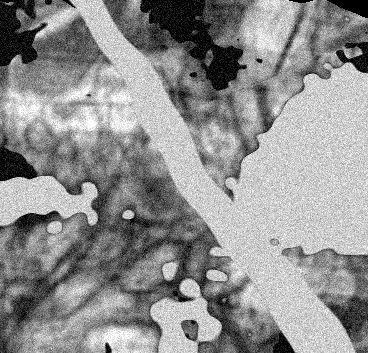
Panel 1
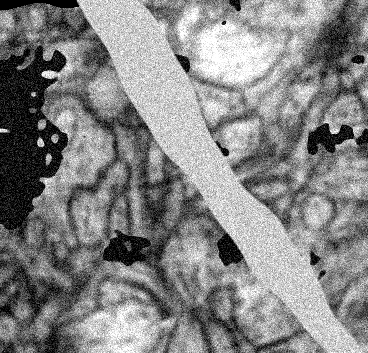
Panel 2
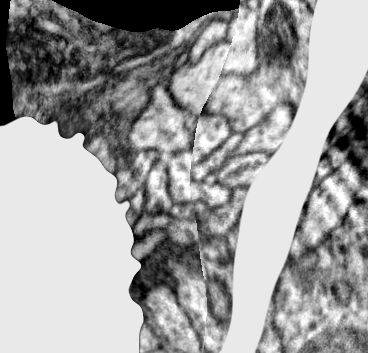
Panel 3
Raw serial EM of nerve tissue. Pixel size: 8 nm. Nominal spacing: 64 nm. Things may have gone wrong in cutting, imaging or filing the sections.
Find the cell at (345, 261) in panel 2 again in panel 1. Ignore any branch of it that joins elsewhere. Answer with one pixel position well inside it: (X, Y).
(124, 119)

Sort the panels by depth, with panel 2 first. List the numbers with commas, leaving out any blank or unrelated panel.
2, 1, 3

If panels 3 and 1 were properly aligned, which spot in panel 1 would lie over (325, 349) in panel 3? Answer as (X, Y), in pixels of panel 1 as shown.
(65, 82)

